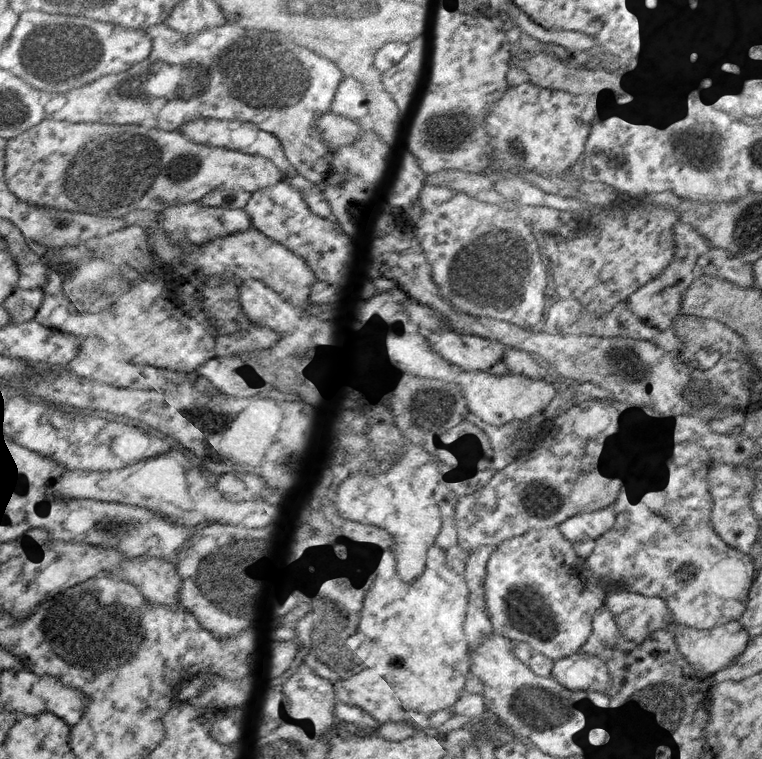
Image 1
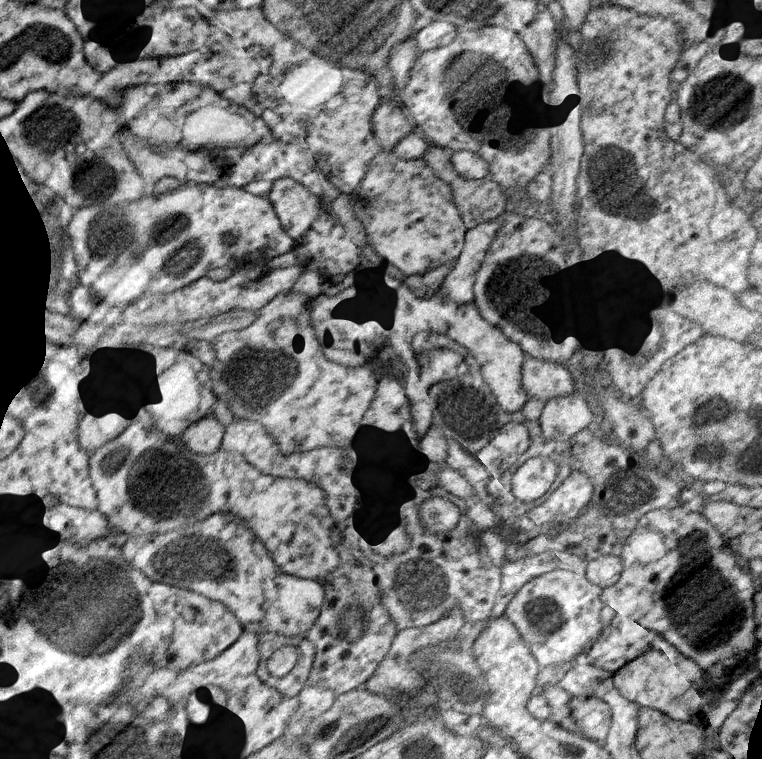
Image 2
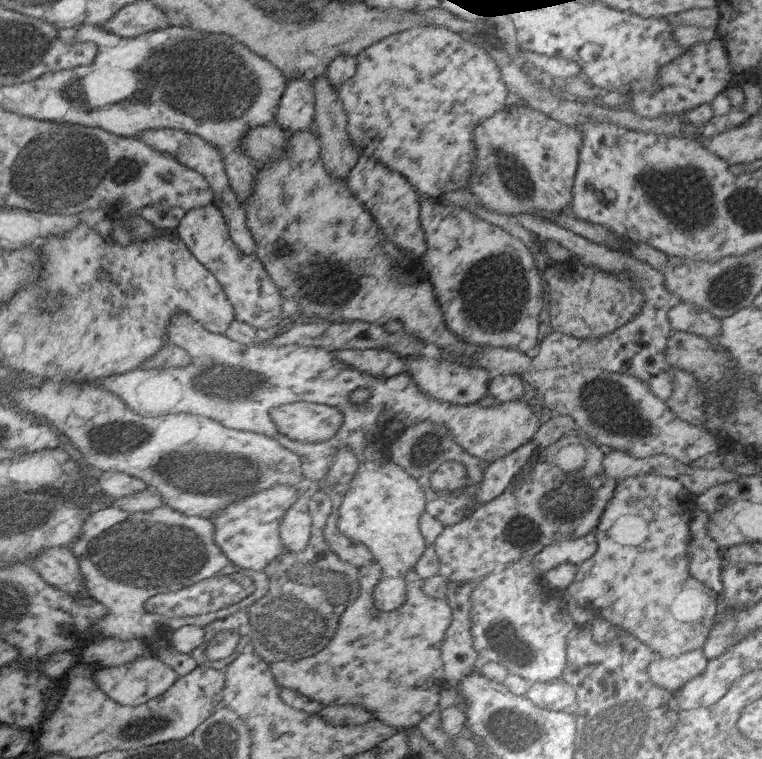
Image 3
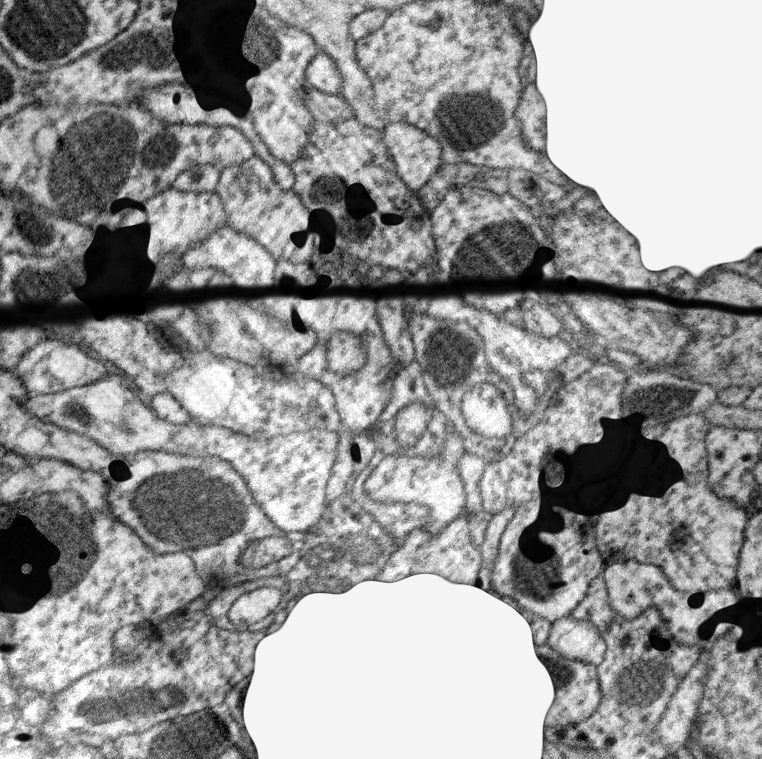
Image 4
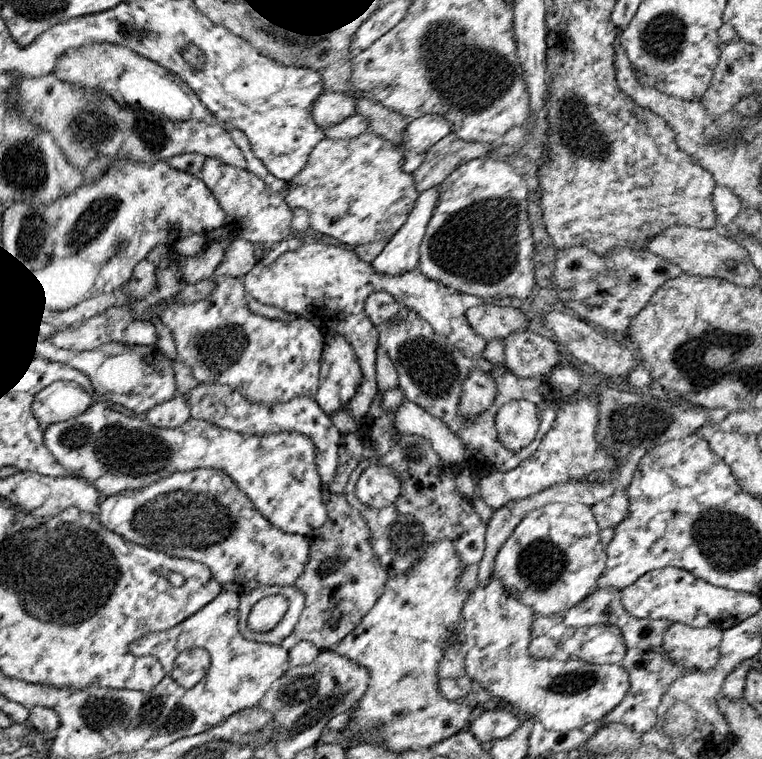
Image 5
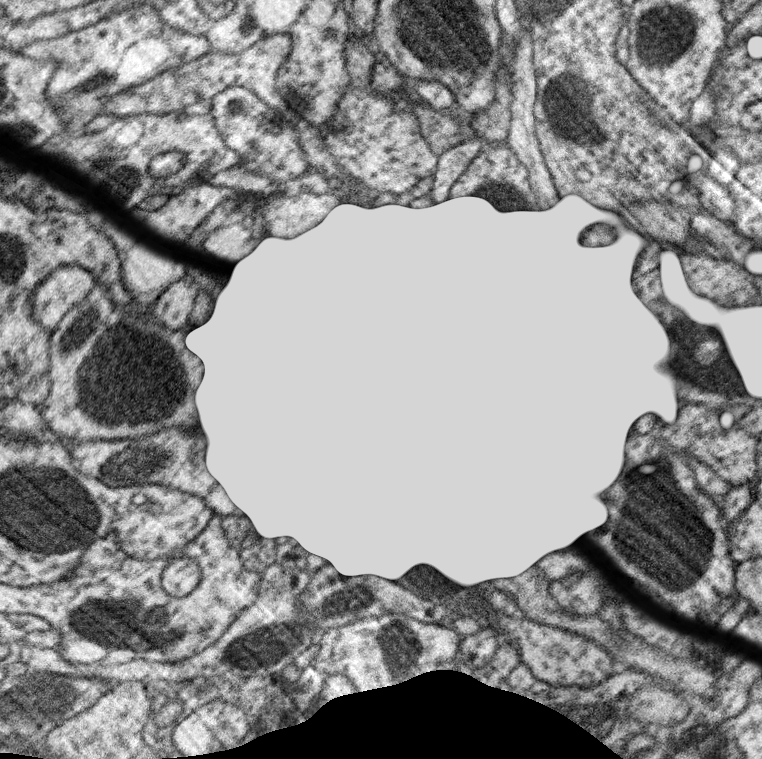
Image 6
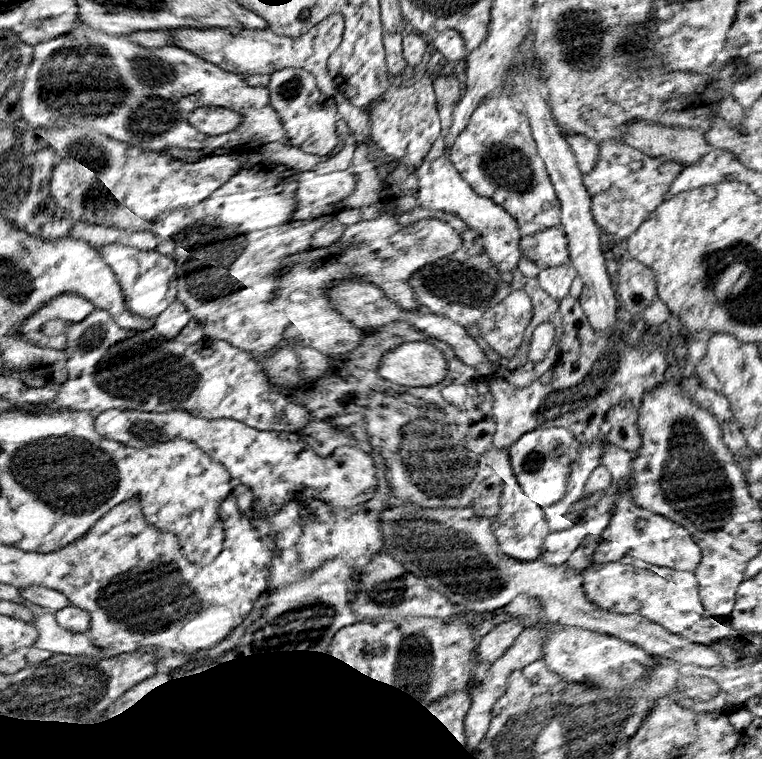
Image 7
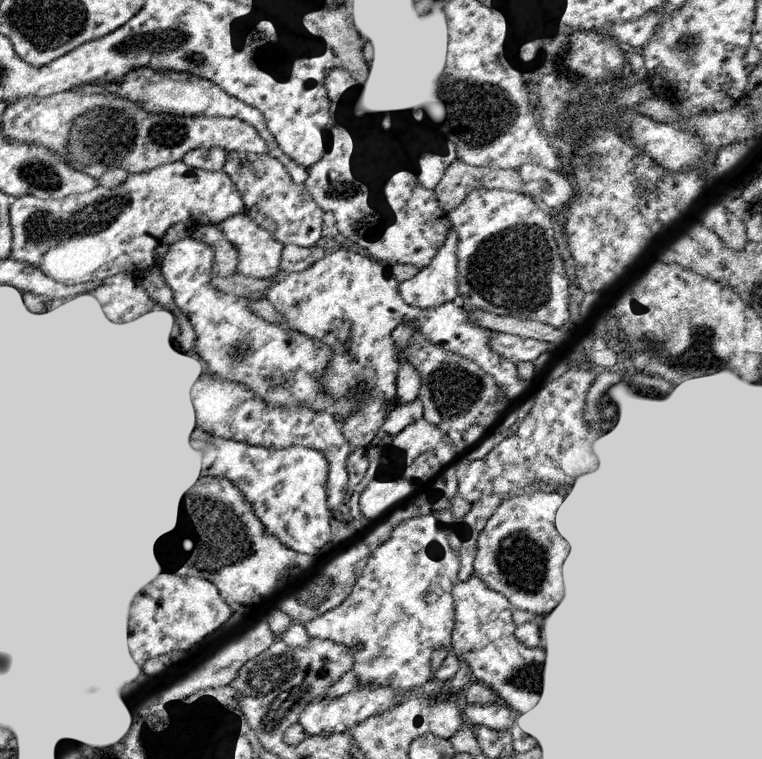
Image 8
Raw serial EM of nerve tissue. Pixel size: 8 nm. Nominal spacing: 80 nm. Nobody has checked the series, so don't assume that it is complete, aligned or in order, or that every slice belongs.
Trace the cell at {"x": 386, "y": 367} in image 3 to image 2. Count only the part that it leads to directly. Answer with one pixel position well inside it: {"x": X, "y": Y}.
{"x": 457, "y": 287}

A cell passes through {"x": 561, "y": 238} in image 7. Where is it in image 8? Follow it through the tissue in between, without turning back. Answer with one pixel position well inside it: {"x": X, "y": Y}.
{"x": 517, "y": 350}

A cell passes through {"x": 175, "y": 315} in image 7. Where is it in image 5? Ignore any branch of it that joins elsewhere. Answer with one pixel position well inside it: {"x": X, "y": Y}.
{"x": 172, "y": 414}

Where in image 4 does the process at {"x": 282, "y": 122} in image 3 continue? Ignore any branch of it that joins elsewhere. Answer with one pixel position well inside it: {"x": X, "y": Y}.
{"x": 322, "y": 74}

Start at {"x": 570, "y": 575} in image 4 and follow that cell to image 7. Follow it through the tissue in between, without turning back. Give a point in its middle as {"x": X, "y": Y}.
{"x": 542, "y": 464}

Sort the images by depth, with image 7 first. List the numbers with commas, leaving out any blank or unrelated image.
7, 6, 2, 5, 8, 4, 1, 3

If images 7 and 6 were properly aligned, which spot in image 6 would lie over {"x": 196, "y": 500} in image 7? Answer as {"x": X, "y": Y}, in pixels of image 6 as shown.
{"x": 177, "y": 536}

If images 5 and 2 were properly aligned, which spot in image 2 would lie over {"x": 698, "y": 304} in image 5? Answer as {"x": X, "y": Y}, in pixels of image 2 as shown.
{"x": 710, "y": 372}

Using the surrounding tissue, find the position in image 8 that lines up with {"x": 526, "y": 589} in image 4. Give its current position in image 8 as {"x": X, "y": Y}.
{"x": 513, "y": 588}

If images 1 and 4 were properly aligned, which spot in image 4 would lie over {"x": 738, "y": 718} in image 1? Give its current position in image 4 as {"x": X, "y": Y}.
{"x": 722, "y": 689}

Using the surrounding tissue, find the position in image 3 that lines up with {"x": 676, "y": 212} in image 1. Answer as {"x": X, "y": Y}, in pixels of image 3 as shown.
{"x": 660, "y": 262}

